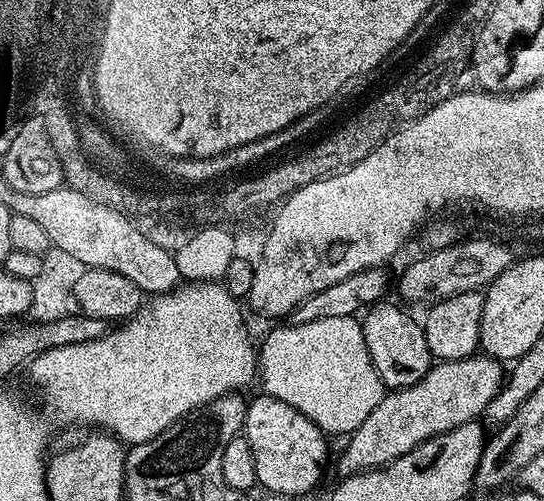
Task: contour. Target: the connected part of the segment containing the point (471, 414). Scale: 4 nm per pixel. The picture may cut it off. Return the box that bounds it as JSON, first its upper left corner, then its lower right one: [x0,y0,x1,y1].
[335,356,503,476]

